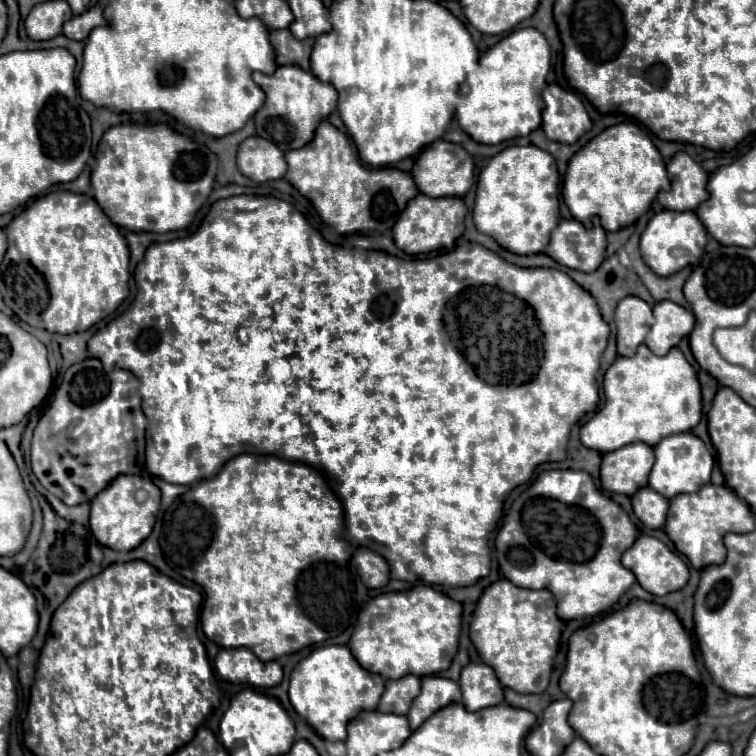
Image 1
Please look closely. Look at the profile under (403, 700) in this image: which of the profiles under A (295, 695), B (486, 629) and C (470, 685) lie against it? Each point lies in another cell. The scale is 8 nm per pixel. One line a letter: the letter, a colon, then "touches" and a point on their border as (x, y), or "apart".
A: touches (382, 694)
B: apart
C: apart

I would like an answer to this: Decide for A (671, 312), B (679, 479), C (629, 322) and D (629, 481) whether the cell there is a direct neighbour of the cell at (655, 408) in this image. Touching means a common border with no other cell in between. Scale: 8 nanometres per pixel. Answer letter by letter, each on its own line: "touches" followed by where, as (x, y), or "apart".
A: touches (654, 352)
B: touches (672, 434)
C: touches (631, 355)
D: touches (627, 444)

